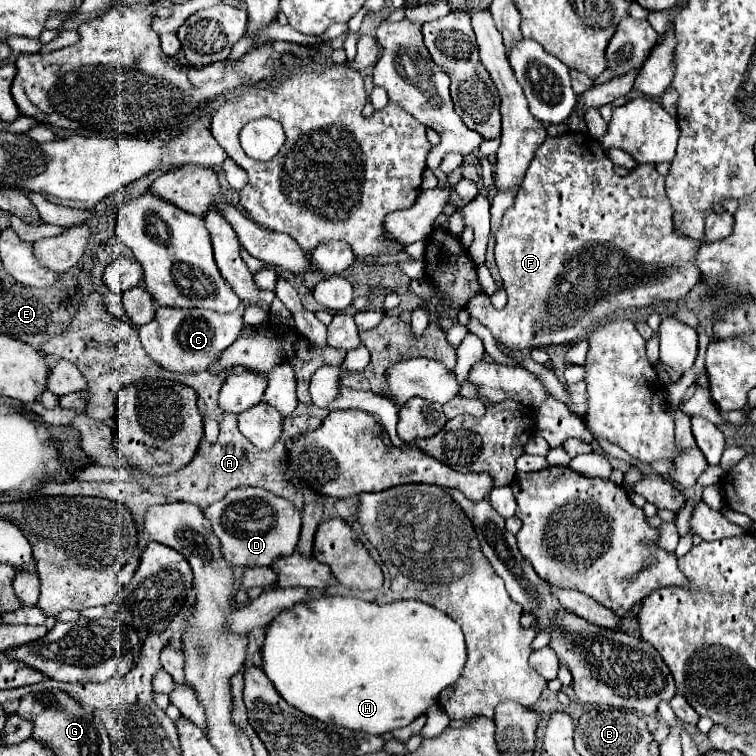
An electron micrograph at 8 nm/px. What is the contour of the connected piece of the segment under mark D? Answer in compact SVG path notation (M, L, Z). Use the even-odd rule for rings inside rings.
M240 486L202 510L220 540L222 558L232 566L270 566L278 556L294 552L300 536L300 510L264 488Z

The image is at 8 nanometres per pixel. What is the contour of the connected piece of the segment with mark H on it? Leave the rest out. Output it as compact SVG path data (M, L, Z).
M352 596L308 598L280 612L268 624L262 644L262 670L288 704L316 720L378 736L424 714L438 692L460 676L464 660L466 644L458 624L448 614L418 600L376 604Z

